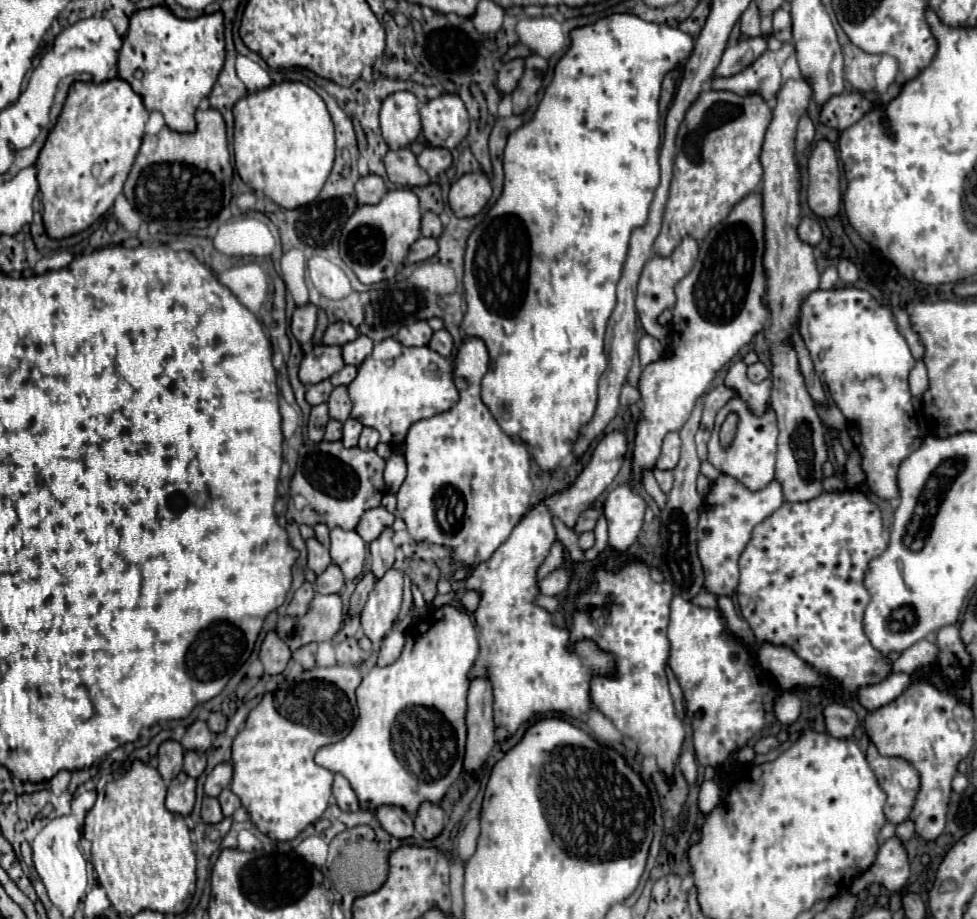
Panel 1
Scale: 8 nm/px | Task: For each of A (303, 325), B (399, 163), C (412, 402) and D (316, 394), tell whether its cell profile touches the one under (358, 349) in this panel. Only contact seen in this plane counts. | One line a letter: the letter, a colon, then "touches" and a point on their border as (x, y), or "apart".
A: apart
B: apart
C: touches (367, 355)
D: apart

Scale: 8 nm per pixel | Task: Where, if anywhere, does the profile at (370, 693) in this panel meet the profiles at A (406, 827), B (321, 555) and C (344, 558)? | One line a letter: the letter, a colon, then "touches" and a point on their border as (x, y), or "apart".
A: touches (395, 806)
B: apart
C: apart

